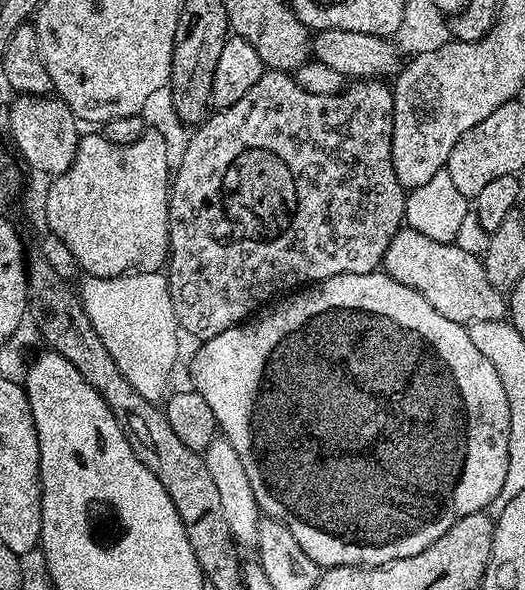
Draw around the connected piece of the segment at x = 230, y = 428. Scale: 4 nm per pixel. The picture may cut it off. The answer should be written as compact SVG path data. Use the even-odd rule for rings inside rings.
M381 270L323 279L321 283L299 290L278 302L266 309L271 311L263 310L257 317L251 317L205 340L201 344L202 348L198 352L194 351L189 360L189 382L193 390L198 391L204 401L208 401L217 430L240 457L263 516L288 525L288 529L292 529L292 537L300 541L300 549L304 549L304 553L308 553L308 557L312 557L319 568L325 569L381 567L384 563L412 557L428 549L432 541L440 541L440 537L448 533L446 523L450 523L454 515L468 517L489 508L508 474L508 397L504 393L504 385L500 385L500 373L496 373L496 369L492 369L492 361L488 361L488 357L484 357L484 353L472 345L472 337L468 337L463 324L448 321L448 317L436 313L436 309L432 309L430 302L418 291L413 291ZM338 295L346 299L346 307L374 307L374 311L386 311L386 315L394 315L398 323L406 323L406 327L422 331L426 339L434 339L434 343L438 343L438 351L446 355L446 363L454 367L454 375L458 375L458 383L462 383L462 395L466 395L466 407L470 407L470 459L466 459L466 479L462 479L462 487L458 487L458 495L454 495L454 503L450 503L446 519L430 523L430 527L426 527L426 535L410 535L406 543L394 543L394 547L350 547L350 543L338 543L338 539L330 539L330 535L322 535L322 531L310 531L310 527L302 527L294 515L286 515L286 511L278 507L278 499L270 499L270 495L266 495L266 487L262 487L262 479L258 479L258 467L254 467L254 459L246 455L246 451L250 451L250 439L246 439L246 411L250 411L250 395L254 395L254 383L258 383L258 371L262 371L262 359L266 359L266 351L278 343L278 335L286 335L290 327L298 327L306 315L314 315L314 311L322 311L322 307L334 307L334 303L338 303Z

